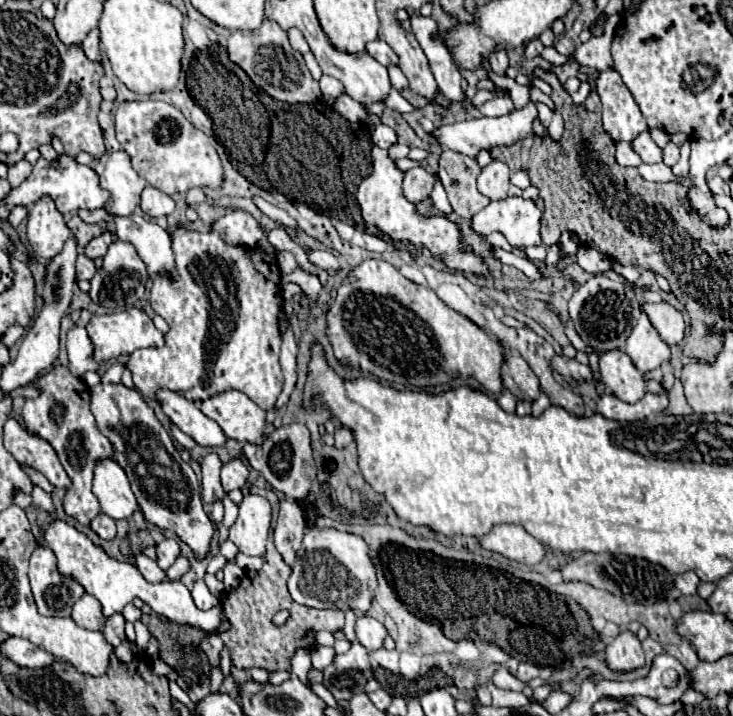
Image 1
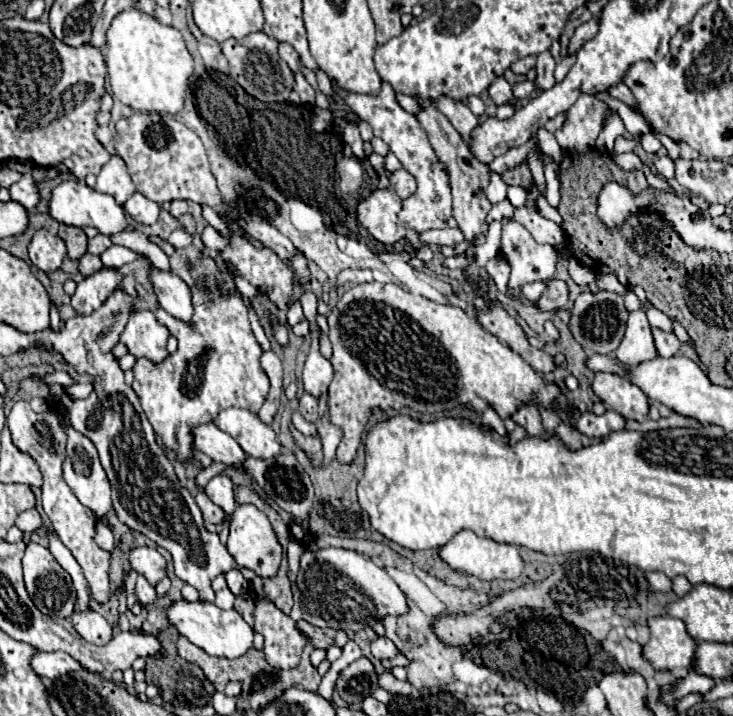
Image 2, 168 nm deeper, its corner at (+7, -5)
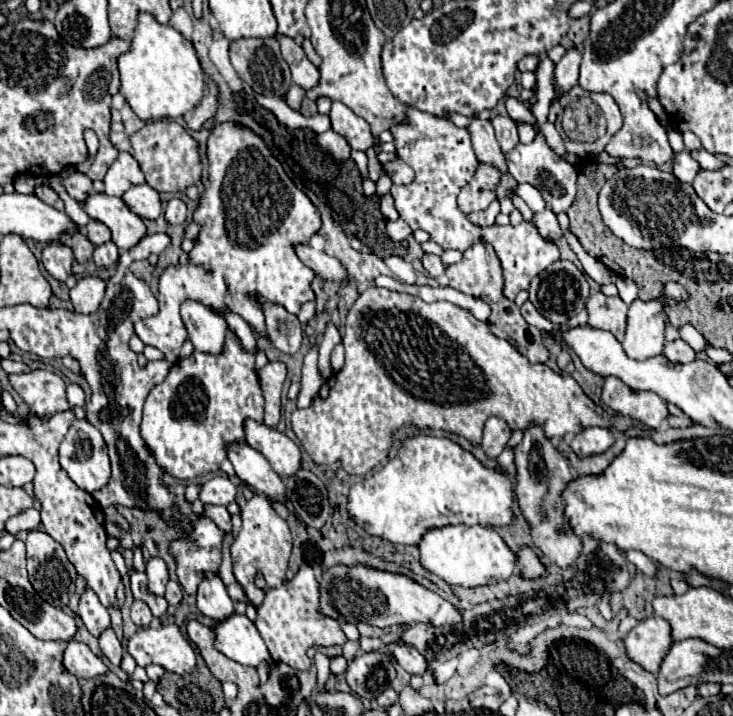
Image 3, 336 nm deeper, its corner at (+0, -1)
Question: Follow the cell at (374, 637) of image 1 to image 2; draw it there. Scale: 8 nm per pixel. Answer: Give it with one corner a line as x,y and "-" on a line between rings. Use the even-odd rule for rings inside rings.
376,638
372,642
372,654
378,658
378,660
390,660
398,654
398,648
394,646
394,642
390,642
388,638

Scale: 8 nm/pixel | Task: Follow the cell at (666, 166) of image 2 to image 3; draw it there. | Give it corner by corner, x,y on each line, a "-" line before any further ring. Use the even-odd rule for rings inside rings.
679,152
673,158
673,174
681,180
681,182
691,182
695,178
695,172
701,170
699,164
689,156
689,152

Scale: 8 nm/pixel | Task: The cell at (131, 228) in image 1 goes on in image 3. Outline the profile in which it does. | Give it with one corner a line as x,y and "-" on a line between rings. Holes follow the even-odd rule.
183,300
181,318
195,348
203,352
221,352
223,336
227,330
227,322
223,318
213,314
197,300

